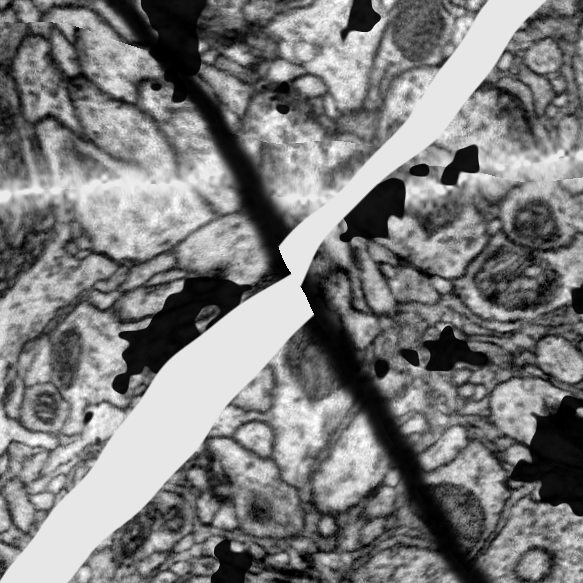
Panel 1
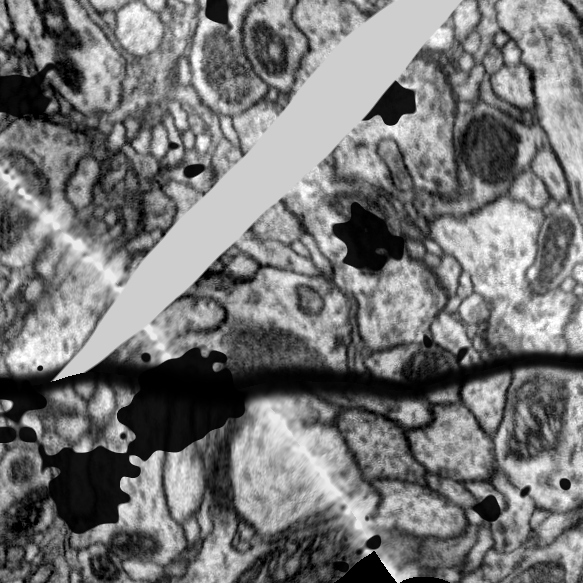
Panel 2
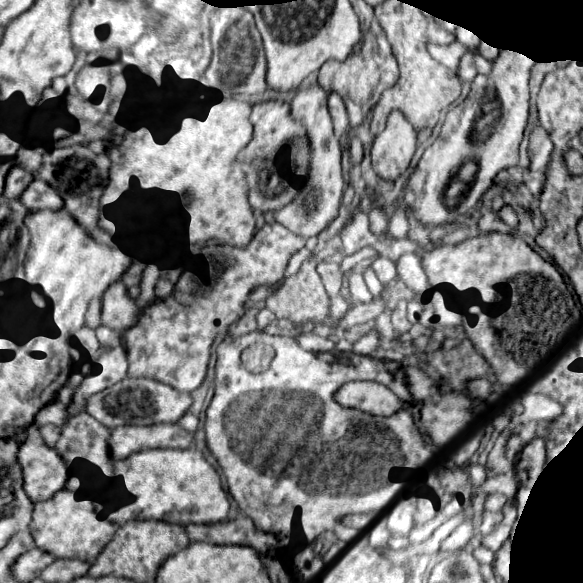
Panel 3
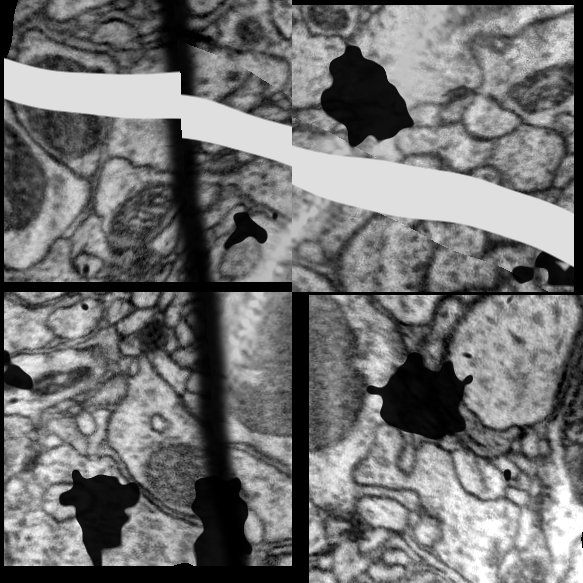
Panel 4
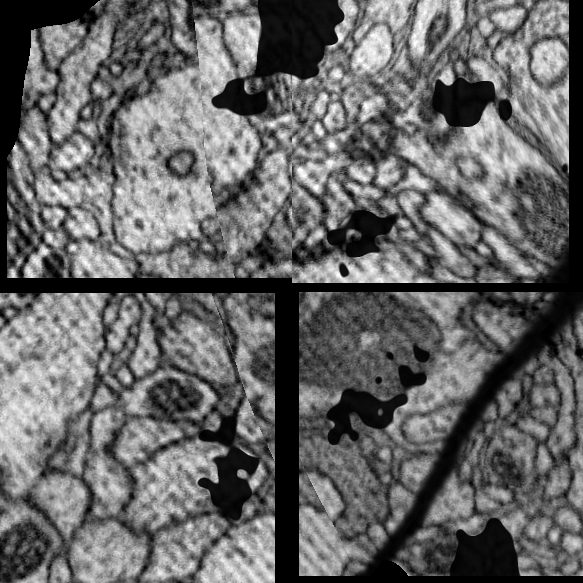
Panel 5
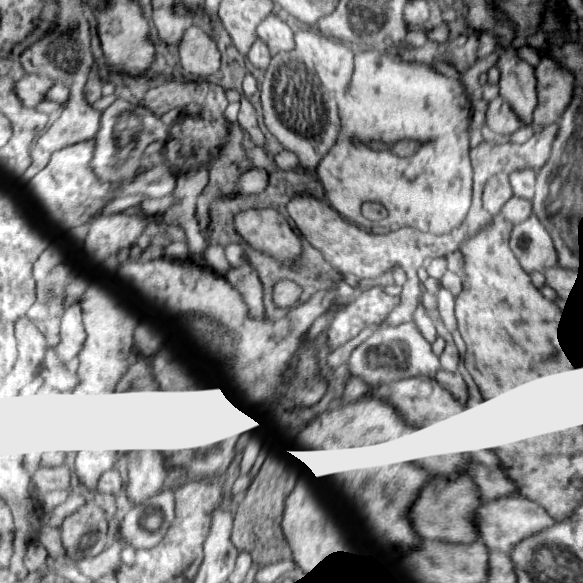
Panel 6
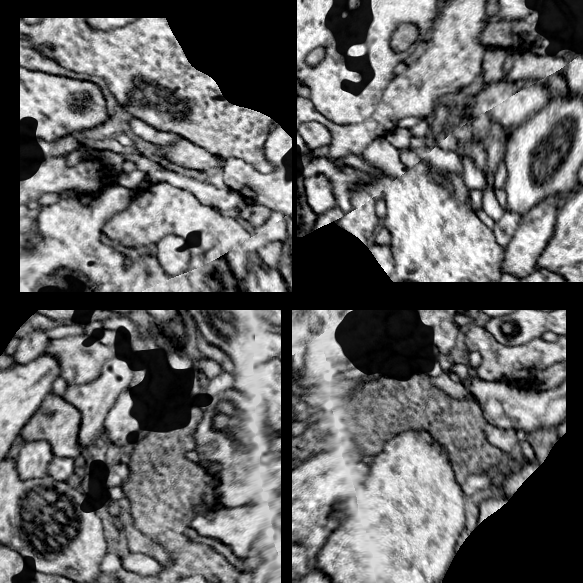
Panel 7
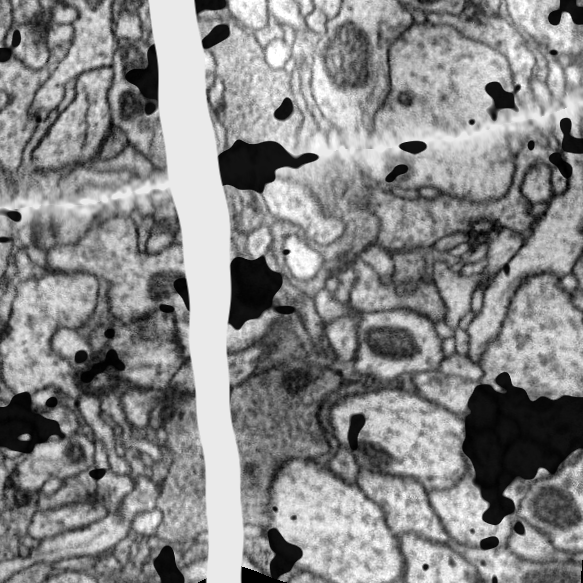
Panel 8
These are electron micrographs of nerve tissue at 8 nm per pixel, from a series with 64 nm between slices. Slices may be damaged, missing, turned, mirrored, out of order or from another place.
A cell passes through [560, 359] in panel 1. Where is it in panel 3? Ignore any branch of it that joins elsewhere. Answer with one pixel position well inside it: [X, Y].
[392, 154]

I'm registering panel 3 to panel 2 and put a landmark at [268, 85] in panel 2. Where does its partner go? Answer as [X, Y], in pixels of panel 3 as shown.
[269, 210]

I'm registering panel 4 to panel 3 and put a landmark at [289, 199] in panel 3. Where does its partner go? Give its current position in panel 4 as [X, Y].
[165, 218]

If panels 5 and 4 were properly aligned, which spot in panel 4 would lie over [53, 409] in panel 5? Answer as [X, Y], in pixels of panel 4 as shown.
[419, 91]

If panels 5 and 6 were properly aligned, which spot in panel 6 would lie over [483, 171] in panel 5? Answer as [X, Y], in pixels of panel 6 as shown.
[75, 193]

